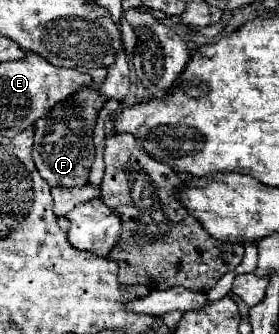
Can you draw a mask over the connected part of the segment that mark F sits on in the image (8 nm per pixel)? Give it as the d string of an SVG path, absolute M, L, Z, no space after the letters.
M80 89L76 95L58 103L48 117L34 125L34 145L32 157L38 173L48 181L50 187L82 187L88 181L88 173L94 161L94 141L92 131L96 125L98 111L104 107L106 99L98 91Z

